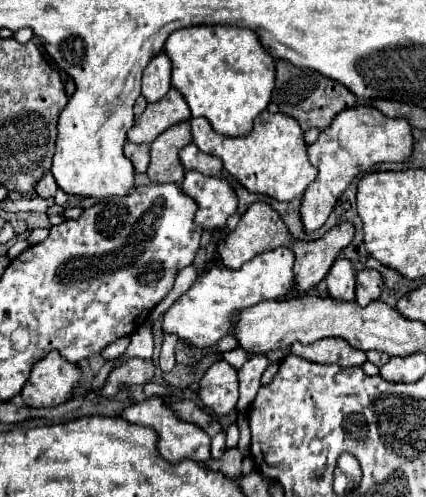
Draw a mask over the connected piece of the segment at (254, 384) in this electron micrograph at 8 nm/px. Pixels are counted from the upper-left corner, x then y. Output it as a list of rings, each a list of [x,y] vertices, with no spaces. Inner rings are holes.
[[[254,356],[244,362],[244,366],[238,370],[240,376],[240,400],[236,404],[238,412],[246,412],[250,402],[256,398],[256,392],[260,390],[260,376],[270,366],[266,356]]]

